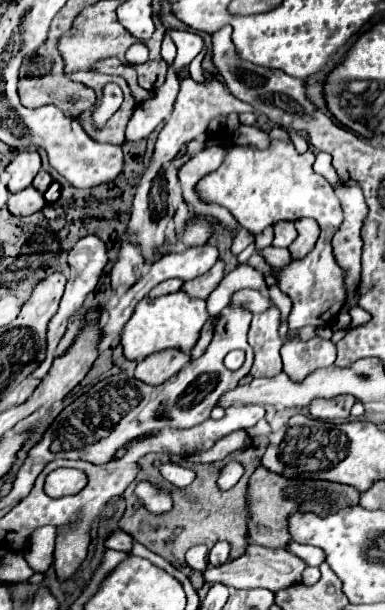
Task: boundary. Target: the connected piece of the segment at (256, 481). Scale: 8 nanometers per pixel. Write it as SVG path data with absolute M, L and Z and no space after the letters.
M258 466L248 482L248 516L250 516L248 540L260 546L282 548L290 542L284 520L292 512L328 514L328 512L336 512L338 508L348 508L354 504L358 504L358 490L352 486L324 482L324 480L290 480L266 470L264 466Z

